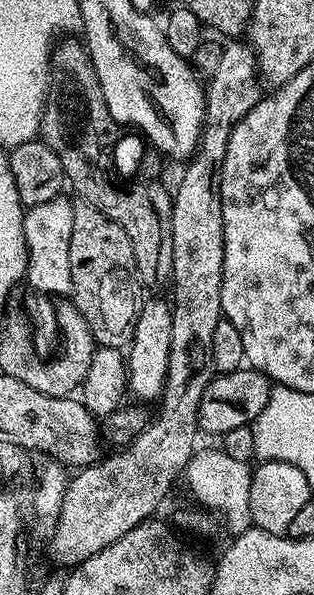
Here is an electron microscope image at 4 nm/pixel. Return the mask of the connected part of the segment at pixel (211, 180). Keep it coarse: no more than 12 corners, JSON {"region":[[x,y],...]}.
{"region":[[242,40],[209,75],[172,190],[172,344],[162,407],[69,479],[58,566],[96,556],[186,473],[223,321],[220,180],[264,96]]}

